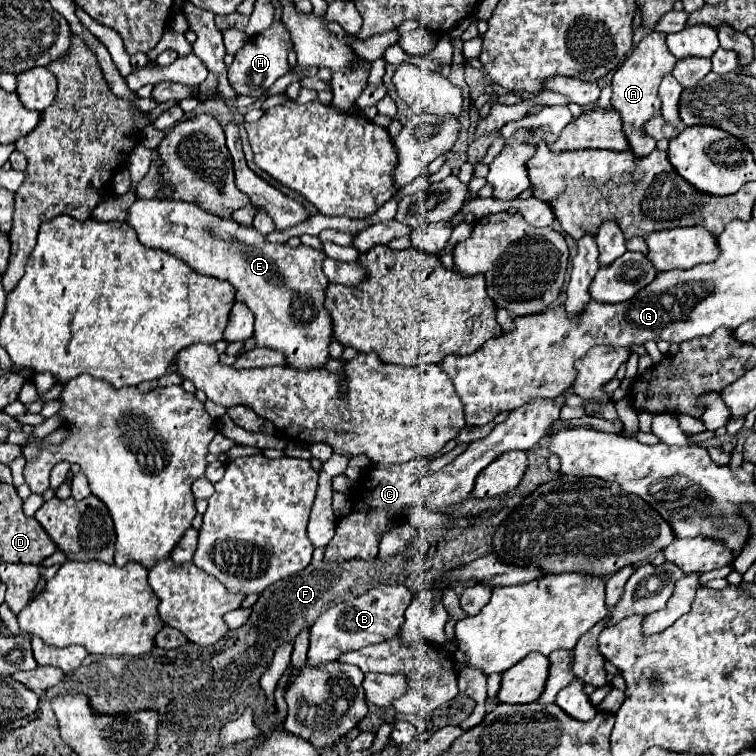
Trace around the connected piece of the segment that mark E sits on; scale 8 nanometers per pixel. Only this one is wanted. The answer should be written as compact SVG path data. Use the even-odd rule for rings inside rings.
M137 199L129 209L129 221L143 245L153 249L163 249L179 259L183 259L189 267L193 267L201 275L209 275L221 281L229 281L235 287L235 299L245 301L247 307L255 315L255 341L257 347L269 347L283 351L287 357L287 365L295 369L317 369L323 367L329 359L329 337L333 335L331 317L323 305L325 289L329 285L327 277L321 271L321 263L325 259L323 251L315 251L307 245L299 245L291 249L285 245L275 245L265 239L253 227L245 227L235 223L233 219L221 219L213 213L203 211L195 203L185 201L143 201Z

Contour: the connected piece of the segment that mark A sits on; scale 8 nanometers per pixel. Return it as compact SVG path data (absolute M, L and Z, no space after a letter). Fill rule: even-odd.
M649 33L637 47L635 51L623 61L623 65L615 71L613 75L613 97L611 97L611 105L621 113L623 117L623 131L627 135L627 141L631 145L631 151L633 155L639 159L639 157L647 157L653 149L655 149L655 141L649 139L645 135L645 129L643 125L655 115L659 113L661 109L661 101L659 101L659 95L657 95L657 89L659 89L659 83L663 79L663 75L671 73L673 65L675 65L675 57L669 53L667 45L665 45L665 33ZM643 141L651 141L651 143L643 143Z

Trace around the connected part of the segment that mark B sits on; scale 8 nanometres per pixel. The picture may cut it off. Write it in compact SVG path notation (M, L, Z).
M379 585L361 597L353 597L345 603L333 605L311 627L311 643L307 651L307 663L319 667L323 663L337 661L347 651L357 651L367 645L391 639L403 625L405 609L411 601L411 593L405 585Z

